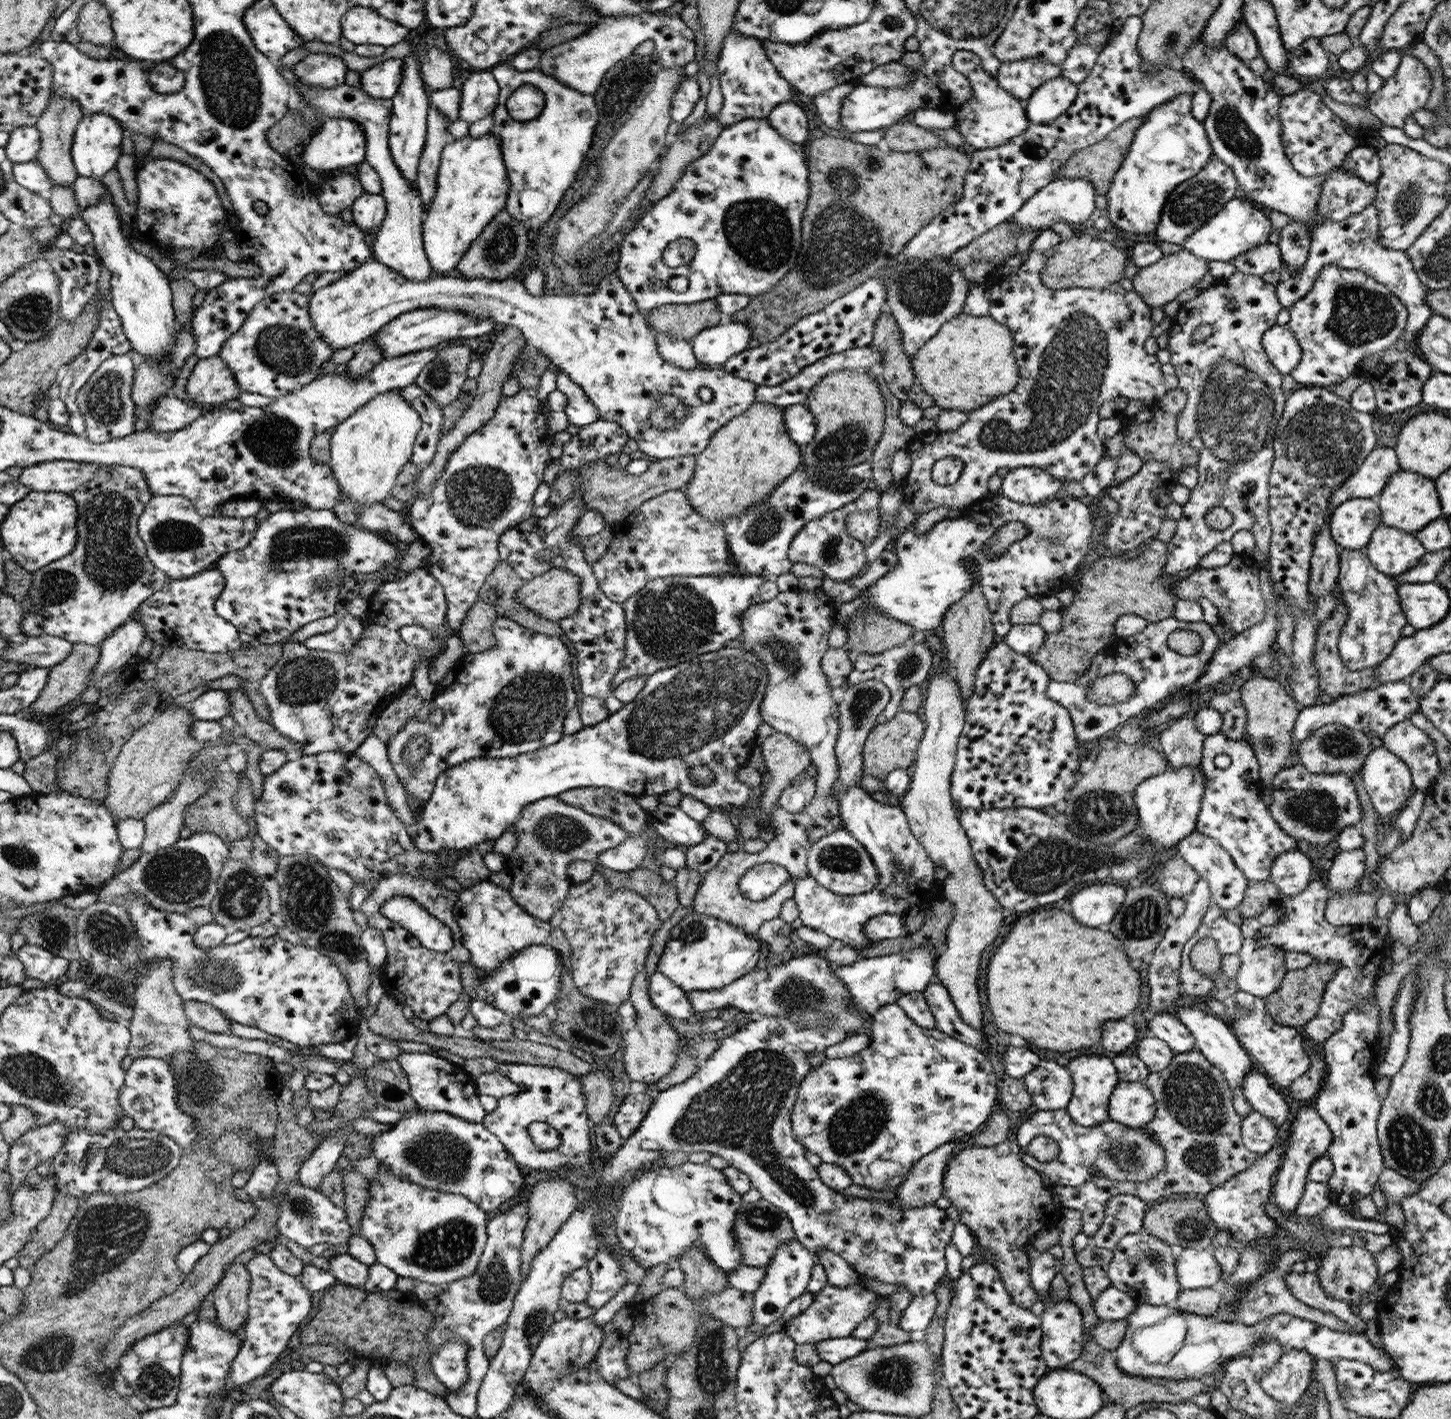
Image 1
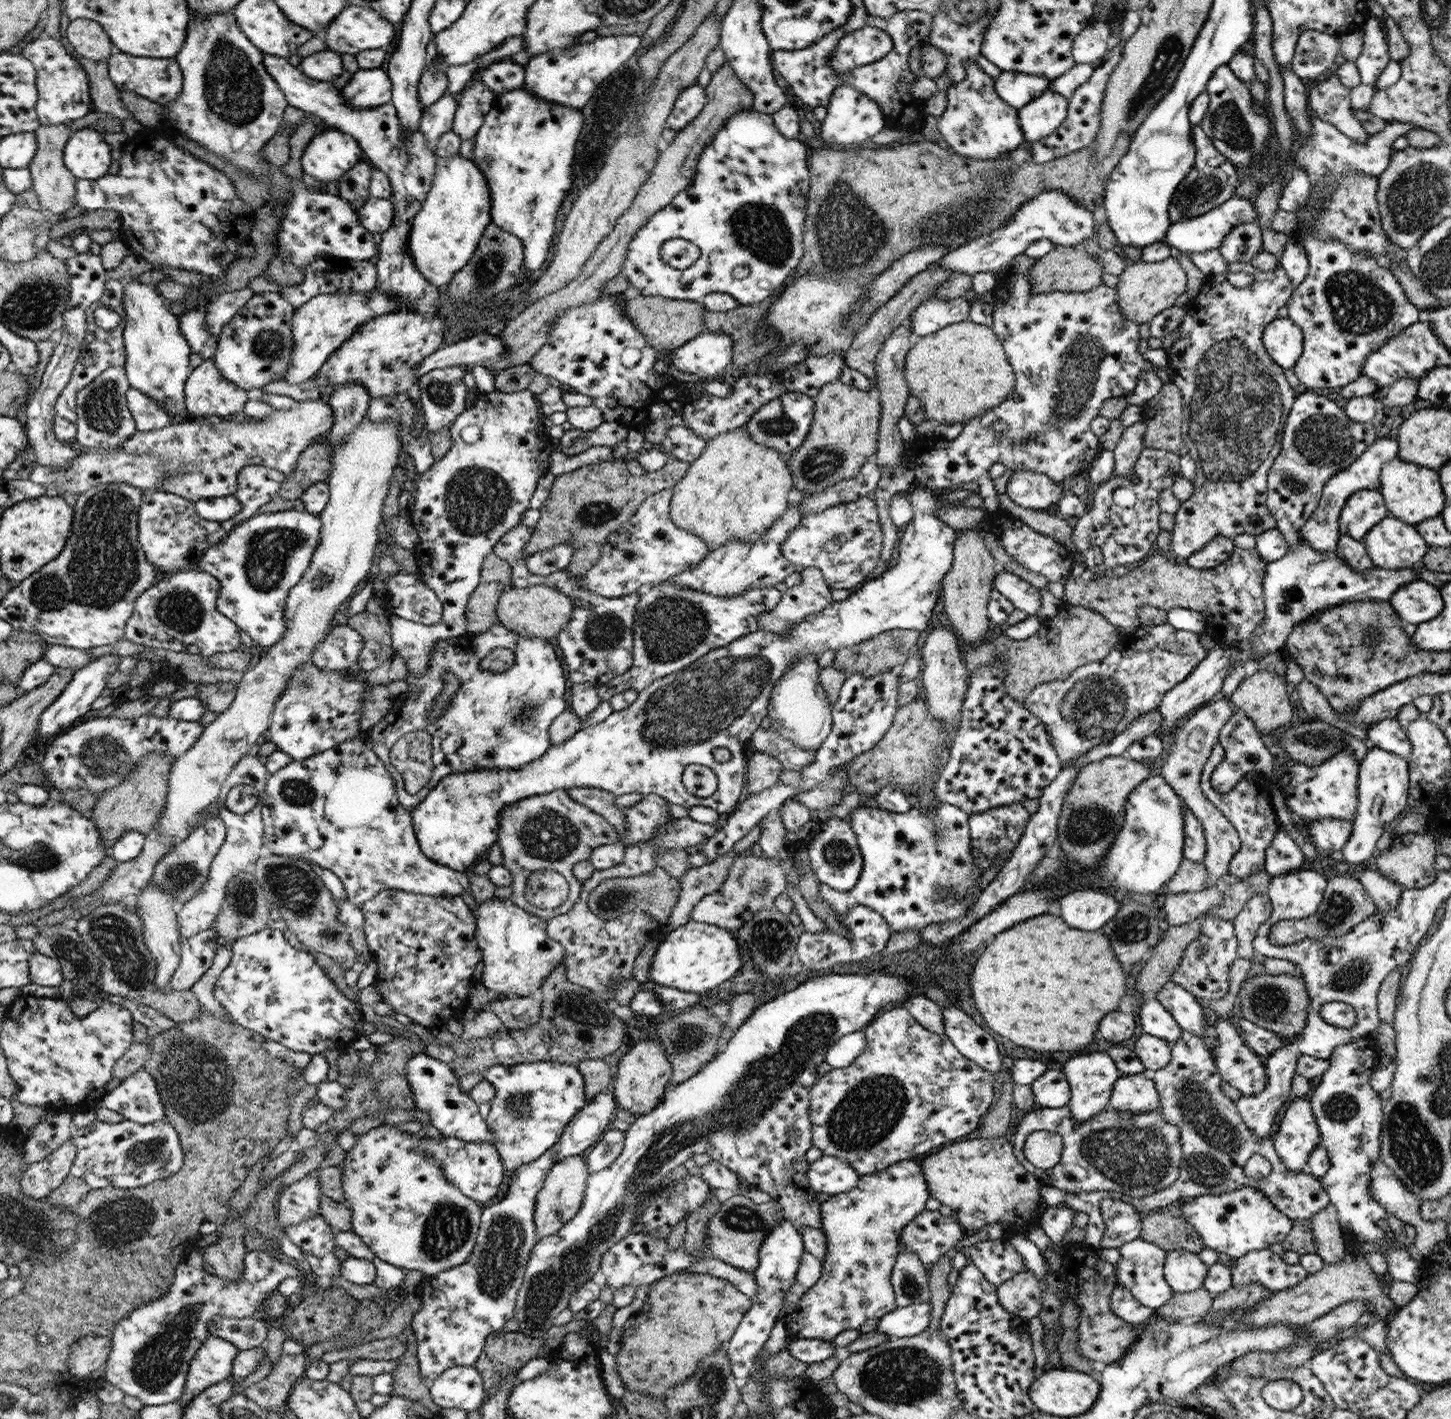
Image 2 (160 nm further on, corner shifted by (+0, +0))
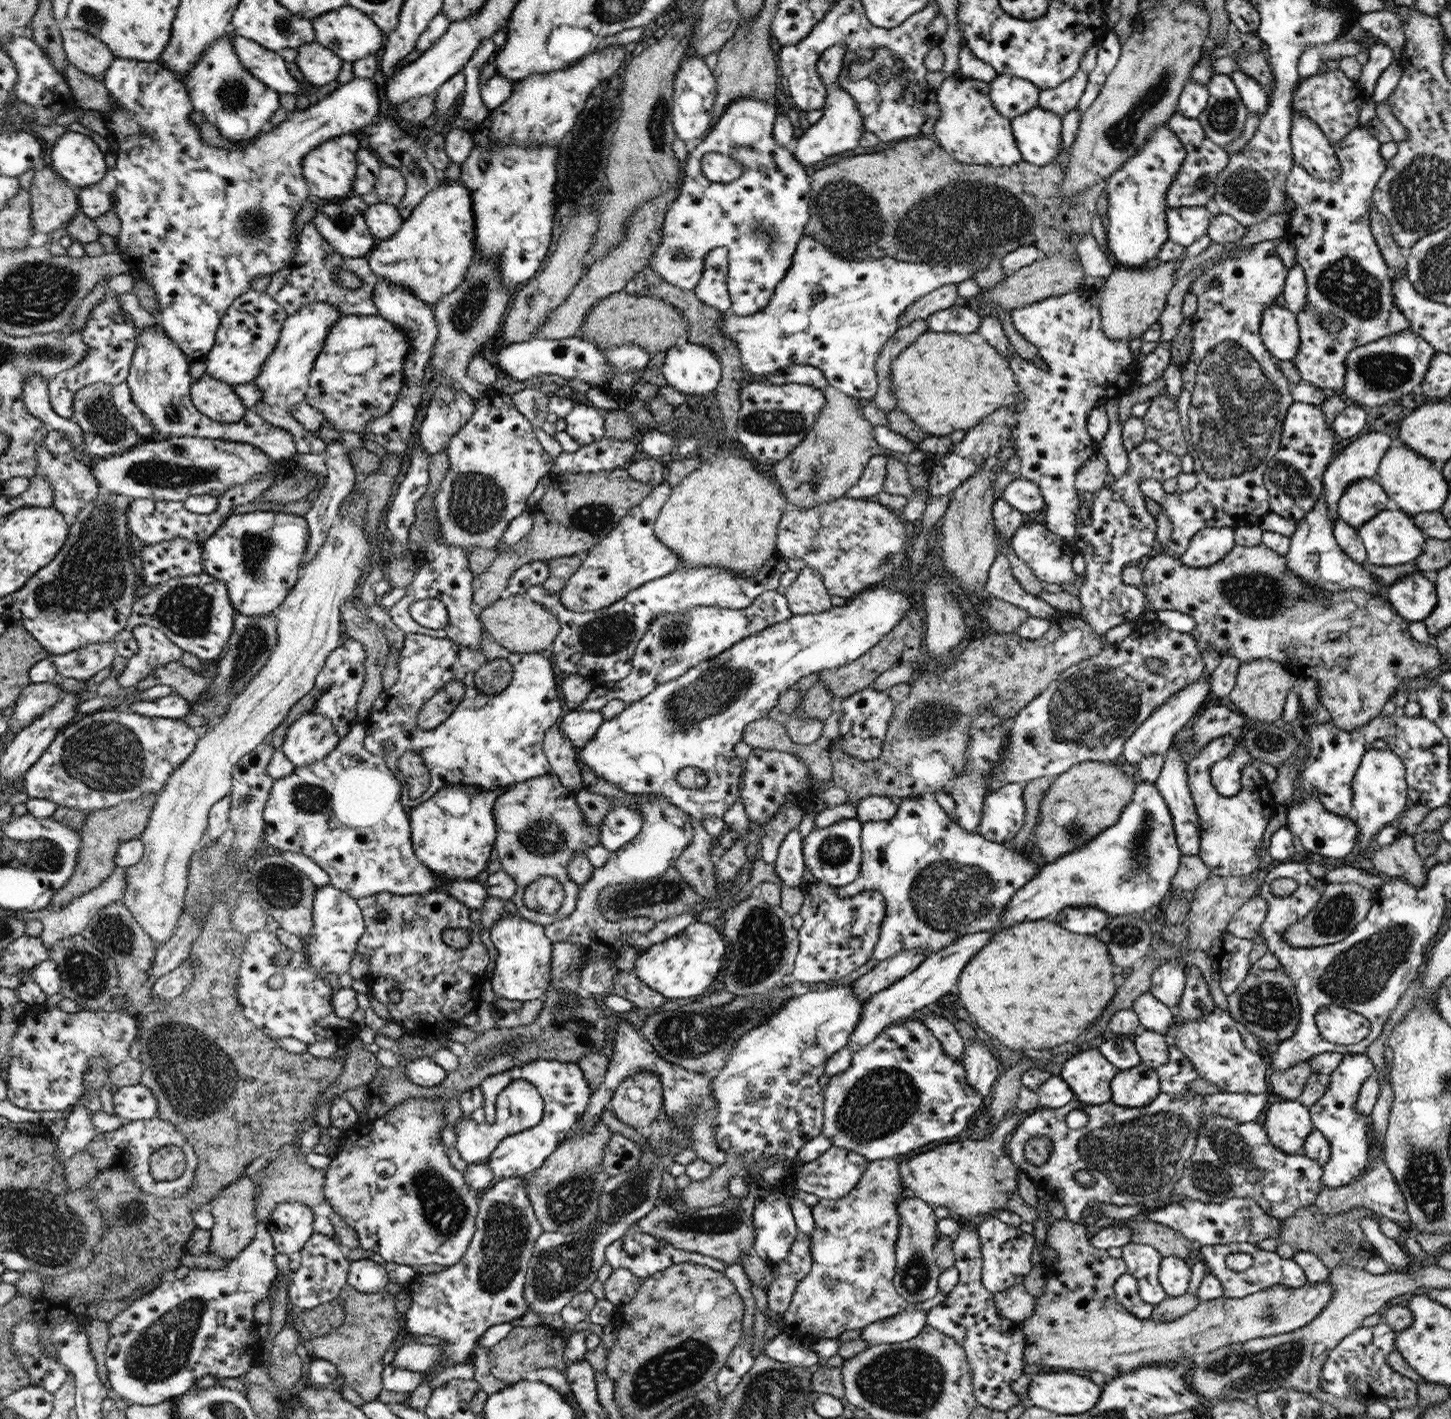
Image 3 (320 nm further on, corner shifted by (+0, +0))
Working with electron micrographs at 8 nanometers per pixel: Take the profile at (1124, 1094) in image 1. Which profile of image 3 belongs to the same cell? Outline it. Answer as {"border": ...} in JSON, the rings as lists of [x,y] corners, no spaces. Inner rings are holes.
{"border":[[[1144,1064],[1119,1071],[1110,1086],[1112,1102],[1128,1108],[1148,1106],[1161,1094],[1156,1070]]]}

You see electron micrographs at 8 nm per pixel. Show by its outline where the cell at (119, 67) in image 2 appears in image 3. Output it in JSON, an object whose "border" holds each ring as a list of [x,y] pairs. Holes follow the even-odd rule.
{"border":[[[115,57],[112,61],[111,69],[101,77],[103,84],[108,89],[112,101],[116,103],[116,112],[107,112],[107,126],[114,134],[118,142],[118,152],[116,166],[108,169],[106,176],[96,185],[88,188],[80,188],[77,190],[79,202],[81,204],[82,213],[86,217],[94,220],[100,216],[116,210],[116,216],[122,223],[120,232],[117,236],[117,252],[122,255],[126,264],[130,268],[141,272],[145,276],[147,283],[151,285],[156,293],[156,302],[158,310],[162,316],[162,322],[159,326],[166,330],[167,335],[180,347],[180,351],[184,352],[188,360],[194,362],[203,360],[207,357],[215,346],[215,337],[218,336],[219,326],[222,324],[222,318],[226,316],[227,310],[240,296],[250,290],[250,285],[254,278],[265,274],[275,273],[277,270],[283,269],[286,265],[294,260],[297,248],[296,228],[294,228],[294,219],[300,213],[300,209],[307,204],[309,200],[309,188],[306,178],[303,174],[304,158],[314,151],[316,147],[320,147],[322,143],[344,134],[356,134],[369,124],[375,121],[379,114],[381,100],[380,77],[372,79],[354,78],[348,84],[341,85],[334,92],[320,97],[317,101],[313,101],[311,106],[304,110],[296,110],[288,113],[288,118],[284,122],[280,122],[278,126],[269,127],[265,132],[256,134],[256,137],[250,138],[248,142],[235,142],[234,150],[226,150],[226,148],[216,148],[216,146],[208,146],[206,142],[202,142],[200,137],[199,125],[190,121],[190,114],[193,112],[189,92],[186,90],[185,82],[180,81],[172,71],[168,71],[167,66],[161,62],[148,61],[140,62],[139,60],[128,60],[127,58]]]}

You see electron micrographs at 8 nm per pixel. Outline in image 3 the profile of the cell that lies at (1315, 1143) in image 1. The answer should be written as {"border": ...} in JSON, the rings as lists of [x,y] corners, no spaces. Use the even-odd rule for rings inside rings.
{"border":[[[1280,1100],[1270,1104],[1268,1112],[1264,1114],[1264,1128],[1270,1142],[1286,1154],[1296,1154],[1303,1150],[1306,1137],[1312,1132],[1313,1122],[1311,1121],[1309,1108],[1303,1106],[1300,1100]]]}

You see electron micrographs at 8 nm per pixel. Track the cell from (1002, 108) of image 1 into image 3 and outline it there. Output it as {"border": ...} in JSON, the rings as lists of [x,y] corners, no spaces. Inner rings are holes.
{"border":[[[961,75],[945,78],[940,87],[936,88],[936,102],[938,121],[931,137],[952,158],[966,164],[992,166],[1012,166],[1023,159],[1014,139],[1010,119],[1000,115],[990,101],[990,84]]]}

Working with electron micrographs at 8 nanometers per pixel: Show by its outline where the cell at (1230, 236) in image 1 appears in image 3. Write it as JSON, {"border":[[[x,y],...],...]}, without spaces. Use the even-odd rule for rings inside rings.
{"border":[[[1205,207],[1170,208],[1166,210],[1169,240],[1190,246],[1206,235],[1208,225],[1215,216]]]}

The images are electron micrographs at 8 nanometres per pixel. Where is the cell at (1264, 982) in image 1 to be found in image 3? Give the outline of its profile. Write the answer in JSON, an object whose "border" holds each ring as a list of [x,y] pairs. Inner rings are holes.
{"border":[[[1256,894],[1234,914],[1224,931],[1232,937],[1258,940],[1267,908],[1264,898]]]}

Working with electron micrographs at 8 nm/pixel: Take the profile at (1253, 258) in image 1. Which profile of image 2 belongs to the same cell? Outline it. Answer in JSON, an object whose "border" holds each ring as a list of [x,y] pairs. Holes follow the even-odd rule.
{"border":[[[1242,223],[1234,226],[1222,239],[1219,251],[1228,263],[1250,263],[1254,255],[1264,251],[1262,228],[1256,223]]]}

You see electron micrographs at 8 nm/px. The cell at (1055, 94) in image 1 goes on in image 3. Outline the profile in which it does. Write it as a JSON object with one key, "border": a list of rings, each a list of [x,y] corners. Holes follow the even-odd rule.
{"border":[[[1040,107],[1014,118],[1011,127],[1022,158],[1036,166],[1054,162],[1060,151],[1062,117]]]}

